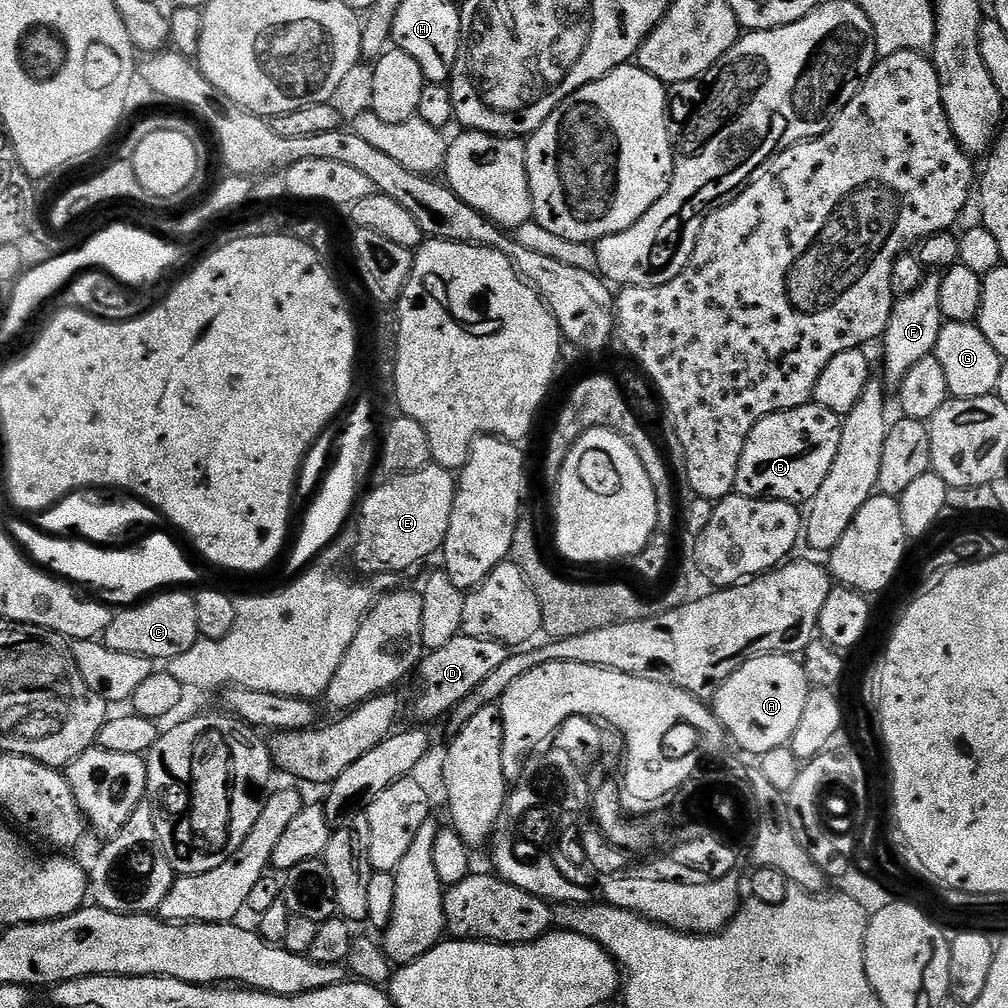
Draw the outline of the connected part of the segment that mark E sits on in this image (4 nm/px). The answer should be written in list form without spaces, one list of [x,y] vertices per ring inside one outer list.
[[[431,463],[417,472],[407,472],[385,481],[364,501],[359,501],[360,525],[354,534],[354,563],[367,574],[404,574],[407,568],[443,549],[446,530],[450,530],[450,514],[454,510],[457,477],[449,469]]]

